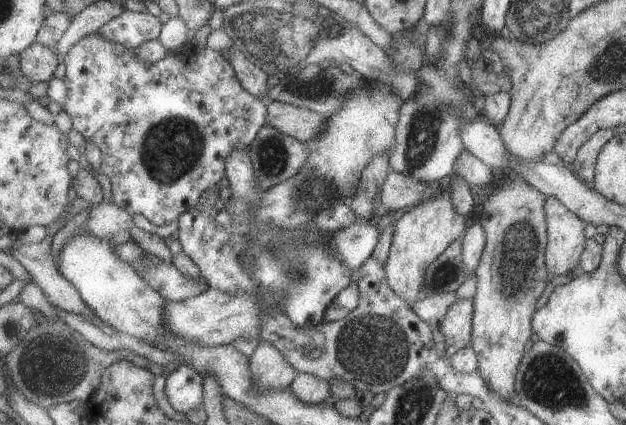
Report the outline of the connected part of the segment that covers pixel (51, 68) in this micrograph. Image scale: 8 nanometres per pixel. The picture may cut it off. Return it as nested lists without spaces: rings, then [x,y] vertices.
[[[35,43],[21,54],[22,67],[25,74],[37,84],[38,82],[51,83],[55,72],[59,68],[58,51],[43,43]]]

